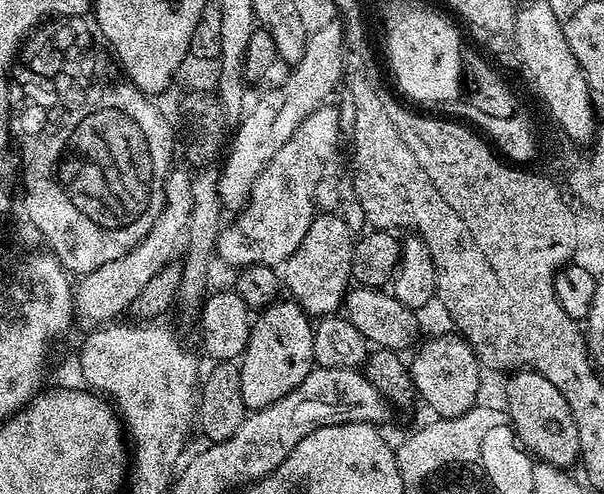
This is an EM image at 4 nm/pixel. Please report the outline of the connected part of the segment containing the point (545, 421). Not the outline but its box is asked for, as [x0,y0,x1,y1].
[507,369,581,469]

